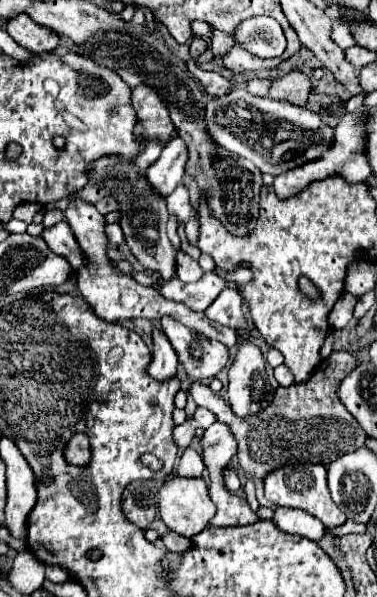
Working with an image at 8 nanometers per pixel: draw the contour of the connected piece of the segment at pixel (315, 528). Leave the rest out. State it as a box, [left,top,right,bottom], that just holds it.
[274,507,326,543]

